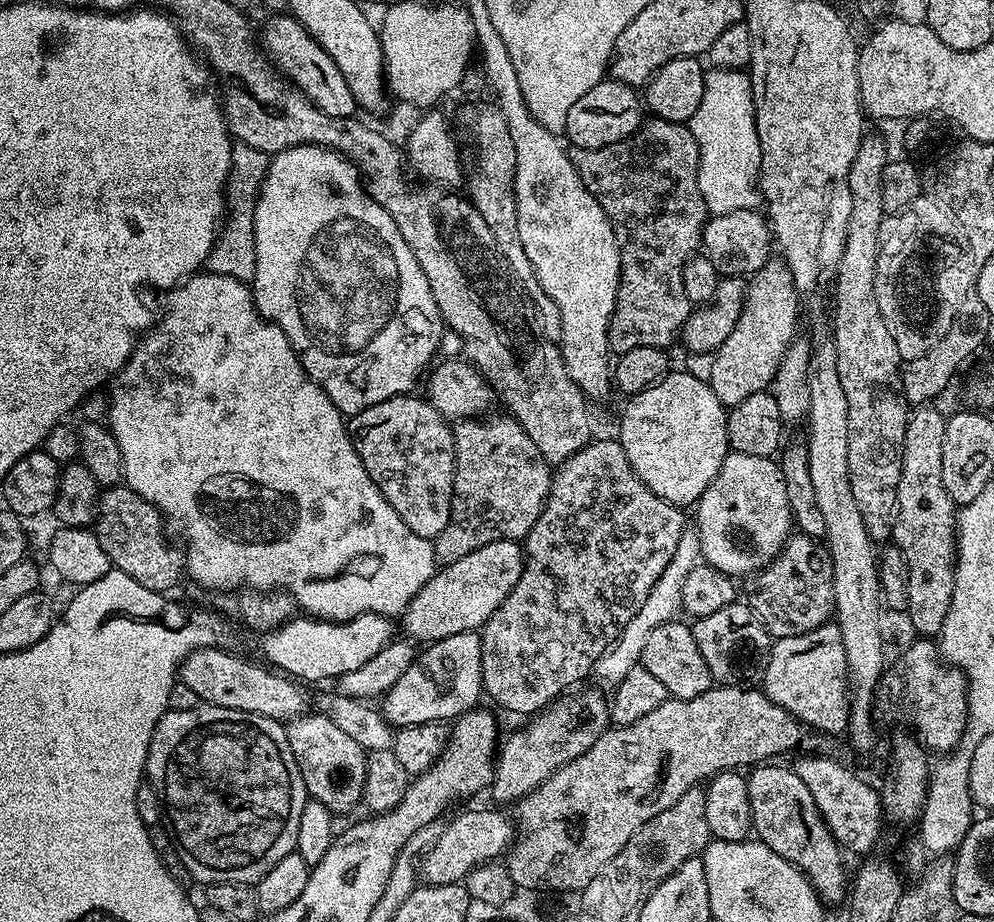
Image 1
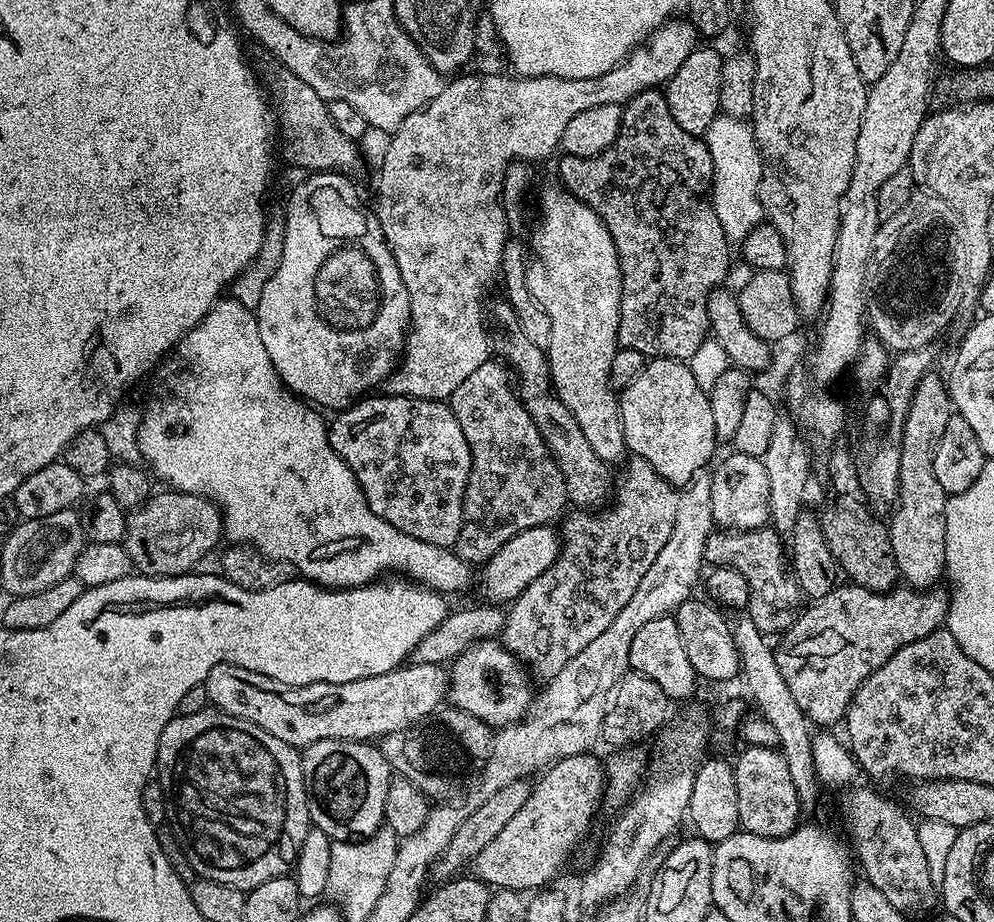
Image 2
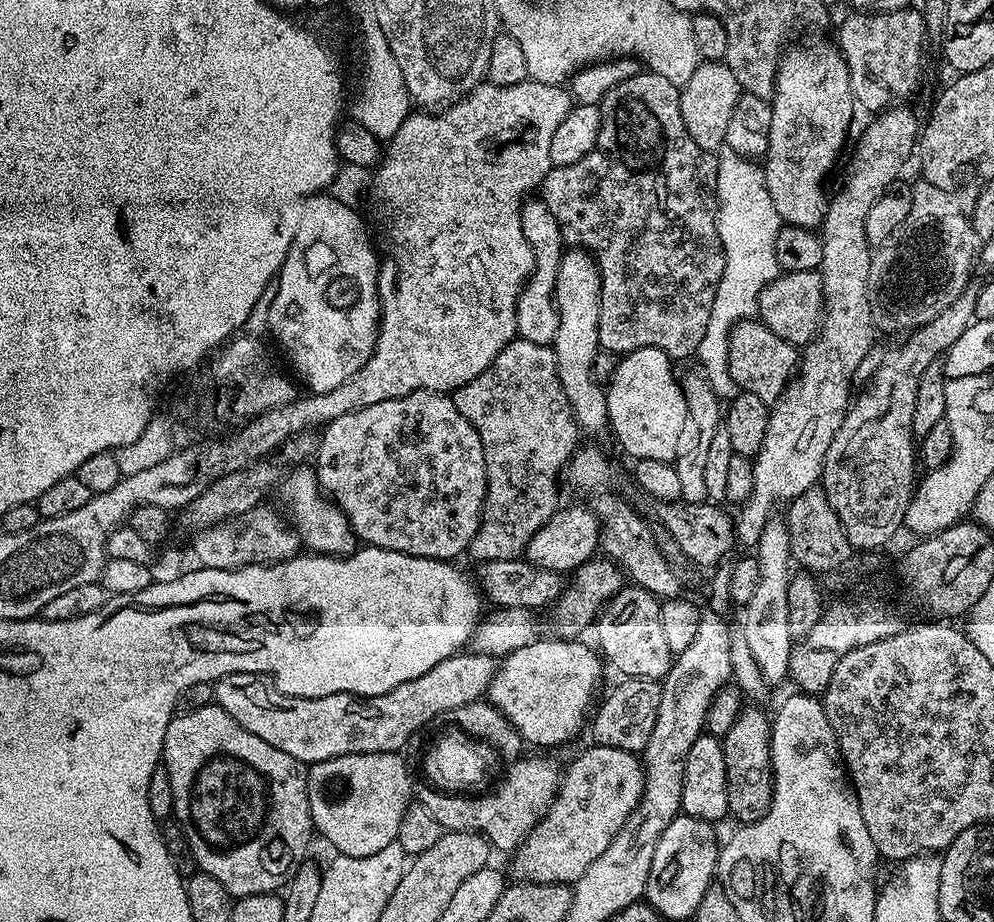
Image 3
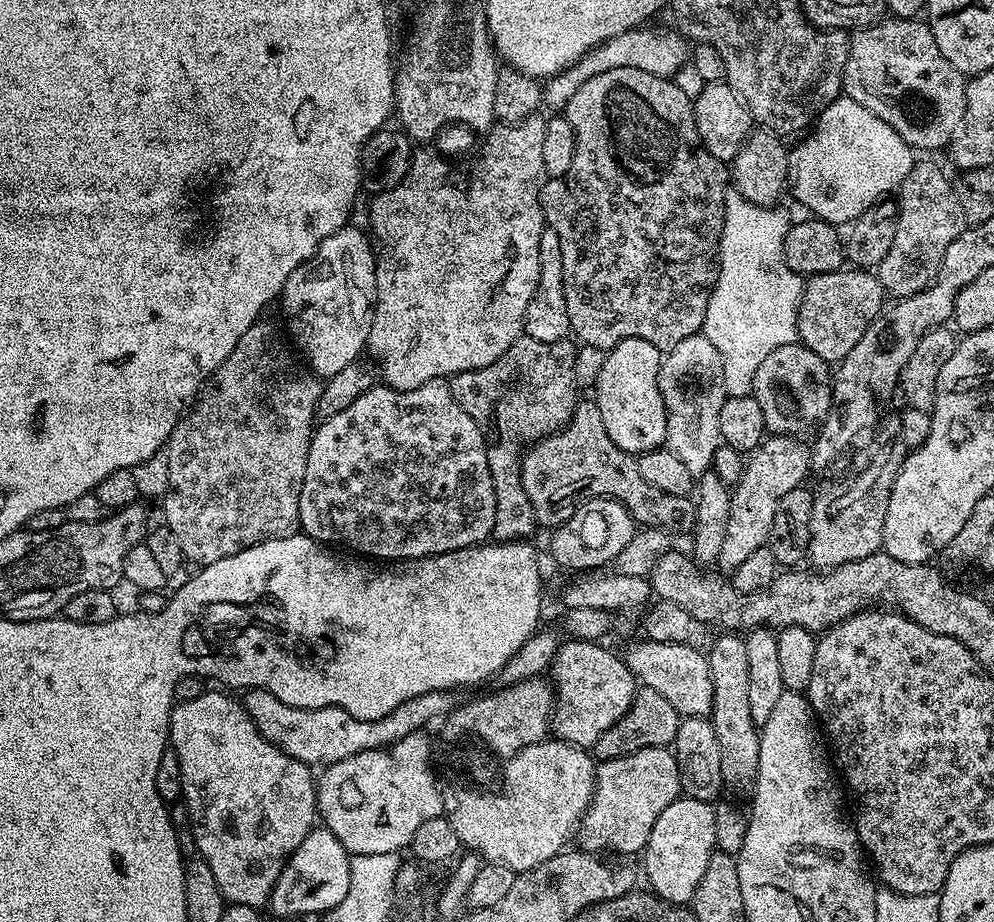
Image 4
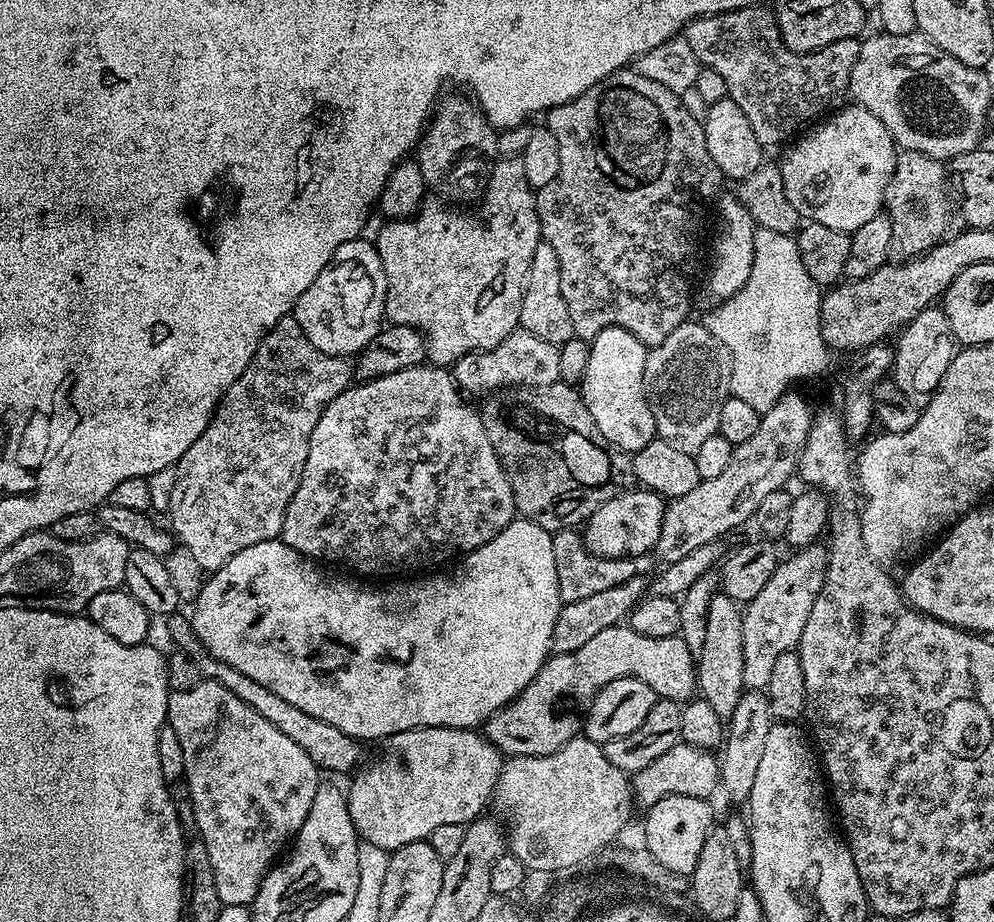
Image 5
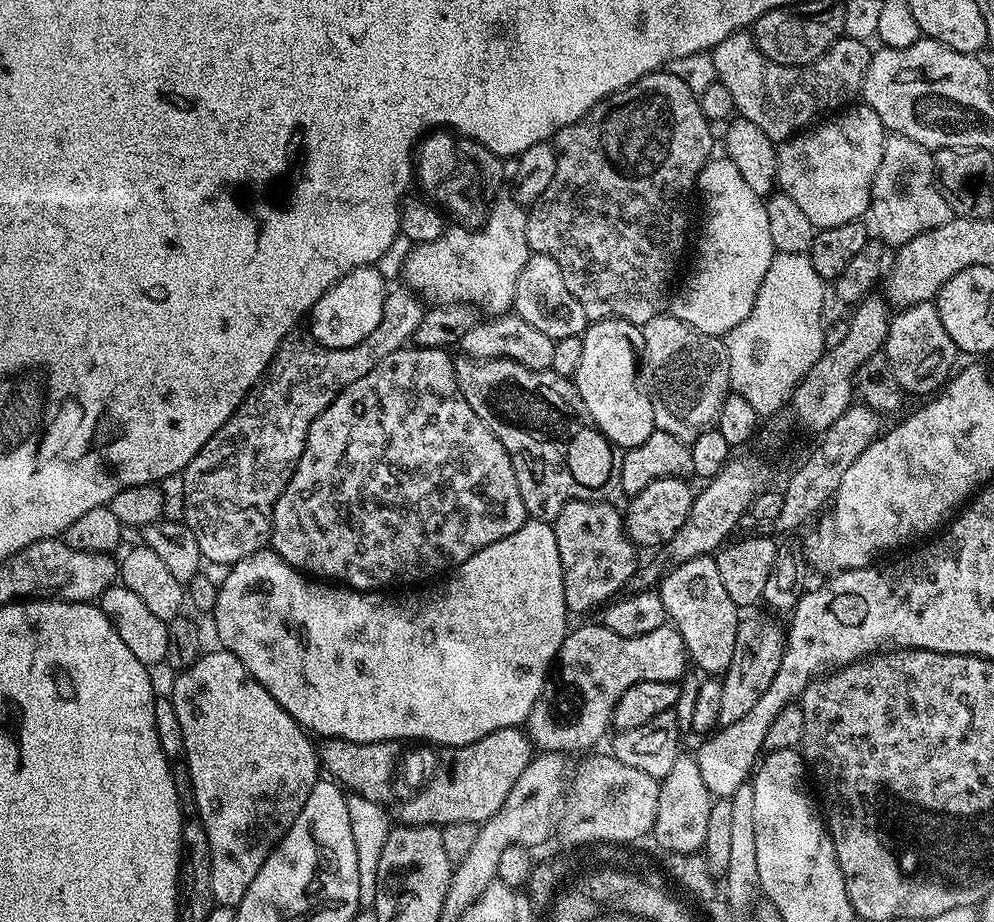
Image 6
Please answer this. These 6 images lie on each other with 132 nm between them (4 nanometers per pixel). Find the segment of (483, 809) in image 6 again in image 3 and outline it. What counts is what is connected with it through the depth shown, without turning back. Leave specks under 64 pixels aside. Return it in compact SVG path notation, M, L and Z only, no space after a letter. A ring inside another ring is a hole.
M400 752L346 754L307 769L312 826L341 856L362 858L396 843L402 814L414 800L413 773Z

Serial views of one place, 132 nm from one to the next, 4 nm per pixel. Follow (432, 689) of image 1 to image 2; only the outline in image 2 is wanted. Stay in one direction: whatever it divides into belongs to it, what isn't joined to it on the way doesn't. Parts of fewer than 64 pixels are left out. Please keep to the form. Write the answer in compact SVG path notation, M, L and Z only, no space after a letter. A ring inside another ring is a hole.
M499 639L483 640L452 661L448 672L447 699L451 707L466 710L466 714L482 718L489 728L499 730L507 724L518 723L527 714L534 699L531 683L533 681L525 665L517 656L507 652Z

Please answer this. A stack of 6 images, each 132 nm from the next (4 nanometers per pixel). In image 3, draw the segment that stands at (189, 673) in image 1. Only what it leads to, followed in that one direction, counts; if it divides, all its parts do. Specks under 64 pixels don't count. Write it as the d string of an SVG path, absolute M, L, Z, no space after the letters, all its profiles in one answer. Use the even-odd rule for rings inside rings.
M471 650L461 651L455 656L438 662L426 674L406 678L402 686L394 686L381 696L361 698L350 692L326 694L322 698L298 698L290 694L282 694L275 682L261 672L239 672L226 674L215 681L214 702L238 726L250 730L262 742L270 742L270 746L282 750L282 754L290 754L290 758L299 760L301 765L311 766L318 762L326 762L330 758L338 758L346 754L374 754L375 752L400 752L426 722L438 718L438 714L446 714L446 710L458 710L470 702L481 699L487 693L490 682L494 678L498 660L495 656L482 656Z

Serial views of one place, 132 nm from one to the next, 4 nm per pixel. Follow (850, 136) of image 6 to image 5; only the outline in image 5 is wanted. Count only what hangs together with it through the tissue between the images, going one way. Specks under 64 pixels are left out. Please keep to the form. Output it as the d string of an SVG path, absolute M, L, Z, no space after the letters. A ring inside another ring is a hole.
M855 102L849 105L809 127L793 148L785 147L778 167L786 198L801 218L851 234L882 211L886 186L894 174L898 145L890 130L882 126L878 114L870 114L870 110Z

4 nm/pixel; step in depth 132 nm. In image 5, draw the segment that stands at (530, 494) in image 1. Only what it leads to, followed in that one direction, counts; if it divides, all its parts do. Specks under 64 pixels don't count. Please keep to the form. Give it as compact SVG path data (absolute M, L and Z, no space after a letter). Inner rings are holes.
M517 327L516 331L511 332L505 340L498 342L498 346L485 352L471 352L458 358L456 363L451 365L450 371L461 392L469 397L484 398L502 388L557 383L560 380L559 353L560 349L557 345L545 342L543 338L538 338L535 334L530 334L530 330Z

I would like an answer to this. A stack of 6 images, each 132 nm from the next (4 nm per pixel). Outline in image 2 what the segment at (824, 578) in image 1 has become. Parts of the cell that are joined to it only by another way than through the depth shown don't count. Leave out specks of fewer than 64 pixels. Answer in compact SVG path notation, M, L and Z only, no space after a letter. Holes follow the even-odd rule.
M771 526L755 528L749 532L735 530L713 530L706 538L704 559L709 565L717 568L733 568L746 578L750 586L750 602L746 615L765 634L783 634L796 621L801 611L802 593L789 561L786 559L786 548L780 545L781 533Z

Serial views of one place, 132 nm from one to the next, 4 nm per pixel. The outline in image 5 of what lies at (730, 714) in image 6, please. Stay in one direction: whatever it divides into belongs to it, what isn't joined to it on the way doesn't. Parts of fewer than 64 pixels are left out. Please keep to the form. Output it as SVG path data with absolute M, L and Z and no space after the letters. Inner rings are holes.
M823 543L811 544L791 553L789 560L781 559L777 563L774 574L770 574L770 582L762 586L758 598L754 598L742 612L742 678L748 690L767 689L774 662L779 655L793 651L802 638L802 630L806 627L806 618L810 618L810 610L814 606L814 598L822 590L822 582L828 565L828 550Z

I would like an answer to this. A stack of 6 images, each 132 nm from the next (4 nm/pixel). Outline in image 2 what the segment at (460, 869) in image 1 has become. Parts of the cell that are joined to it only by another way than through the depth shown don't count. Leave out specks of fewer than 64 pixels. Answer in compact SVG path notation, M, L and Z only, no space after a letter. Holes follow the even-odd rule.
M583 752L570 758L561 758L537 779L540 781L532 784L532 793L530 798L526 798L526 806L522 806L522 810L518 810L518 814L514 814L506 826L502 826L498 838L494 838L494 842L490 842L490 846L482 849L472 861L470 868L476 879L493 889L509 888L521 894L543 889L553 883L551 880L563 870L572 851L587 838L592 819L600 808L600 796L602 800L606 792L605 765L603 768L599 758L592 755L596 754Z

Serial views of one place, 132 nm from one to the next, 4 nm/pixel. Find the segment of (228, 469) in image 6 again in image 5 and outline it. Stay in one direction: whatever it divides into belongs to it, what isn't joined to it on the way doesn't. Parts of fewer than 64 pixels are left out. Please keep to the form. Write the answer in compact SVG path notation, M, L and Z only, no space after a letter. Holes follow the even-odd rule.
M290 314L283 316L264 335L254 358L246 366L246 370L236 379L234 386L230 386L230 390L226 390L226 394L220 399L216 409L212 411L210 422L206 426L206 430L202 430L198 442L194 442L194 446L190 446L190 450L186 450L186 454L182 454L182 458L174 465L177 481L174 483L173 493L170 495L168 508L170 517L172 516L170 528L182 547L190 550L190 554L194 554L195 560L204 567L205 573L217 572L223 564L230 562L230 558L234 558L234 554L246 550L246 546L254 546L258 542L275 540L279 537L282 522L286 518L286 506L290 506L290 498L294 498L294 490L298 490L298 482L302 478L302 470L306 466L306 454L310 454L310 434L314 434L314 426L318 426L318 418L322 418L326 406L330 406L330 402L334 402L334 398L338 398L338 394L346 391L353 380L353 365L343 356L331 356L318 350L318 346L314 346L314 342L310 342L310 338L306 338L306 334L302 334L298 322Z

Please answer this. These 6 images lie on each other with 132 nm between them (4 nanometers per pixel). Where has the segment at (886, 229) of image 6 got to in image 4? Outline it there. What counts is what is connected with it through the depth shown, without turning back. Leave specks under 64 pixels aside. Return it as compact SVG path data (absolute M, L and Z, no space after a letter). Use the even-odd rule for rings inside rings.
M928 160L913 163L910 174L906 174L898 189L894 246L890 246L890 254L882 258L878 269L885 293L892 298L903 298L924 291L935 280L950 242L954 242L965 227L962 206L950 176L948 180L947 174Z

